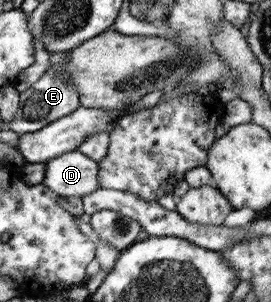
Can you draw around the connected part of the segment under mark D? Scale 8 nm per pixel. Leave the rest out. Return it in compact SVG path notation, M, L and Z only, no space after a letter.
M80 150L63 153L45 161L43 186L55 190L59 196L90 195L100 188L100 164Z

